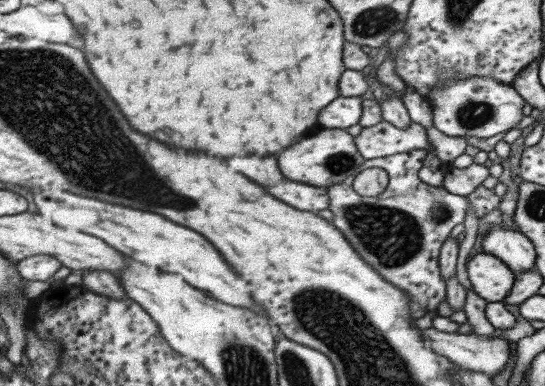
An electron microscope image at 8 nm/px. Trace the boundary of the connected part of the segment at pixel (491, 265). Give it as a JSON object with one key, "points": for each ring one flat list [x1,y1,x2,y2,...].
{"points":[[478,251,465,263,474,294,486,303,500,302,511,290,515,274,490,253]]}

